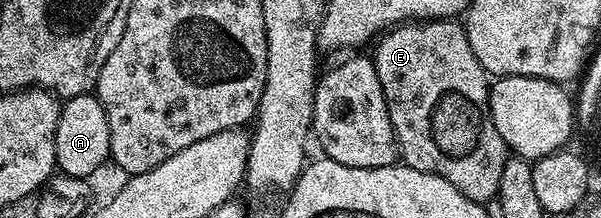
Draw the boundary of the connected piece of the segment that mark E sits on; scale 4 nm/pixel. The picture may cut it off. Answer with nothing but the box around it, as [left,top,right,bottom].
[373,19,509,202]

